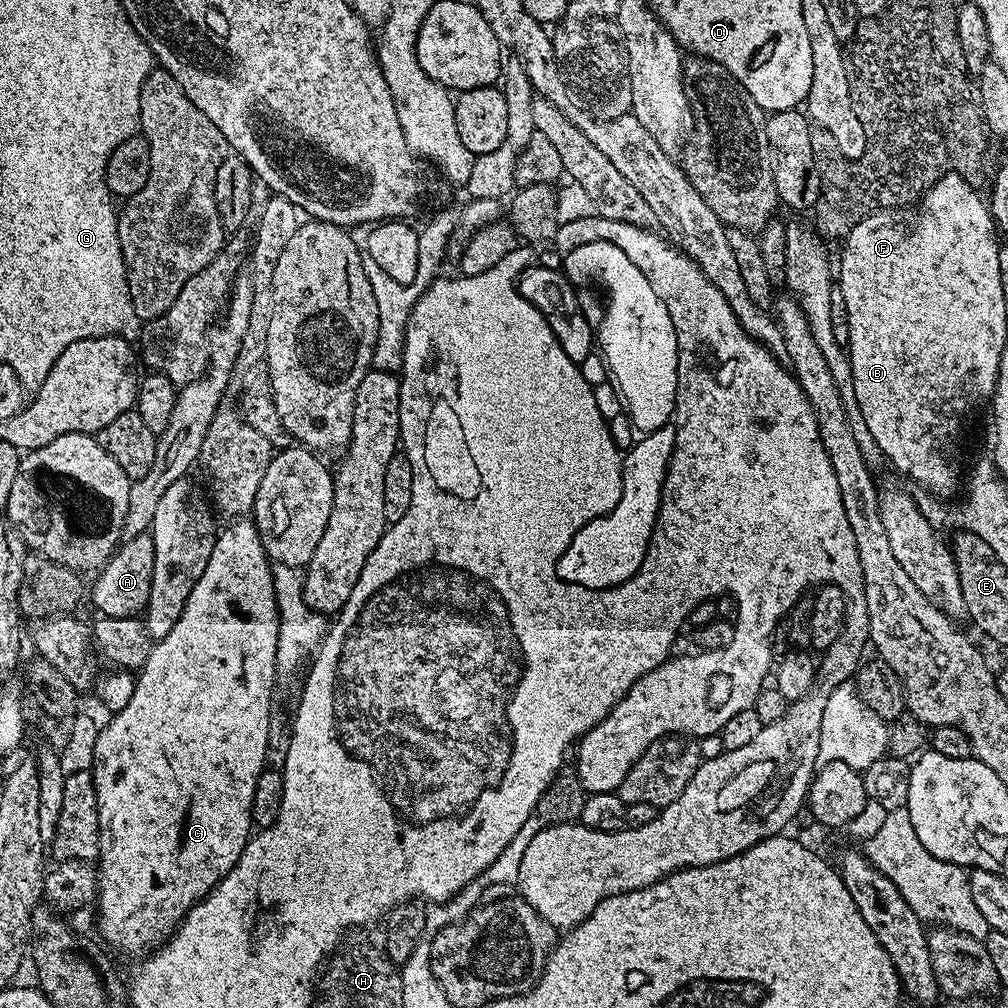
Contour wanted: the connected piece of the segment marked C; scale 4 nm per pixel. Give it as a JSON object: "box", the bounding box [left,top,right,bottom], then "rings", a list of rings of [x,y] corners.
{"box":[91,518,278,952],"rings":[[[236,518],[231,521],[232,524],[228,529],[221,531],[216,536],[216,541],[213,546],[213,553],[210,554],[210,560],[206,562],[206,570],[203,571],[202,576],[198,578],[197,584],[190,592],[189,598],[186,600],[185,609],[182,610],[181,617],[178,622],[174,624],[174,628],[170,630],[170,634],[165,637],[157,639],[152,647],[150,654],[143,668],[139,669],[138,675],[135,677],[135,688],[133,690],[133,697],[126,706],[122,707],[111,718],[112,721],[107,725],[106,723],[101,727],[98,734],[98,742],[94,742],[94,758],[92,759],[91,774],[94,778],[94,786],[98,794],[98,822],[100,823],[100,855],[98,857],[98,875],[100,877],[100,891],[98,893],[98,932],[102,937],[104,935],[103,943],[109,949],[121,948],[124,952],[140,952],[145,950],[159,949],[160,945],[168,943],[172,938],[176,927],[184,920],[185,914],[191,910],[195,904],[199,904],[201,900],[207,896],[208,891],[218,883],[221,878],[233,868],[238,862],[238,858],[242,858],[244,847],[248,845],[250,837],[254,832],[254,825],[252,822],[252,803],[254,802],[254,786],[258,782],[258,778],[266,770],[266,761],[268,758],[268,731],[270,730],[270,722],[272,721],[272,709],[274,701],[272,701],[272,691],[277,691],[278,685],[276,682],[276,655],[278,654],[278,610],[276,609],[276,599],[274,598],[274,582],[272,581],[272,567],[268,555],[264,553],[264,547],[260,541],[260,535],[256,529],[255,523],[248,518]]]}

